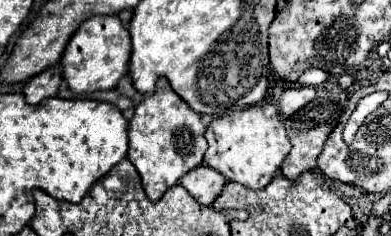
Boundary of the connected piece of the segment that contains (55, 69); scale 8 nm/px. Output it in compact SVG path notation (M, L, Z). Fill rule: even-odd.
M55 64L51 68L47 68L45 72L33 76L31 80L27 80L23 96L29 104L41 104L43 100L57 94L61 82L63 82L63 72L61 72L61 66Z

